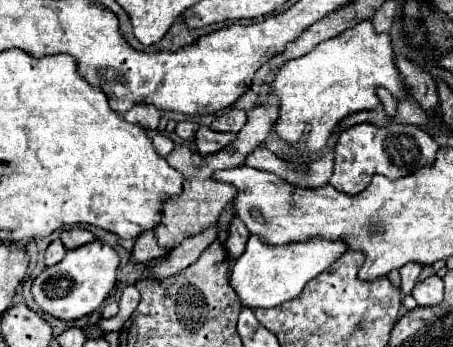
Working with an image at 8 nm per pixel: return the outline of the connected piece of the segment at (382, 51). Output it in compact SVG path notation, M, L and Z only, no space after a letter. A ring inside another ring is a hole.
M363 21L351 29L345 29L339 37L323 41L313 51L303 57L287 61L275 77L271 89L281 99L279 119L275 123L275 133L289 145L303 137L303 129L309 127L311 133L305 139L307 149L321 151L337 127L337 123L357 111L375 109L379 105L377 87L385 87L395 99L407 97L407 87L403 85L399 71L393 63L391 39L387 33L375 33L371 21Z

